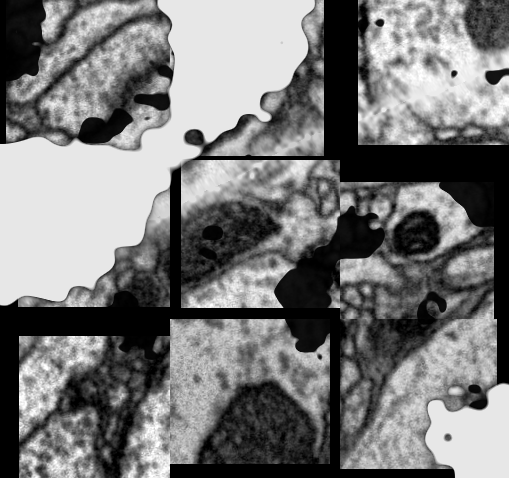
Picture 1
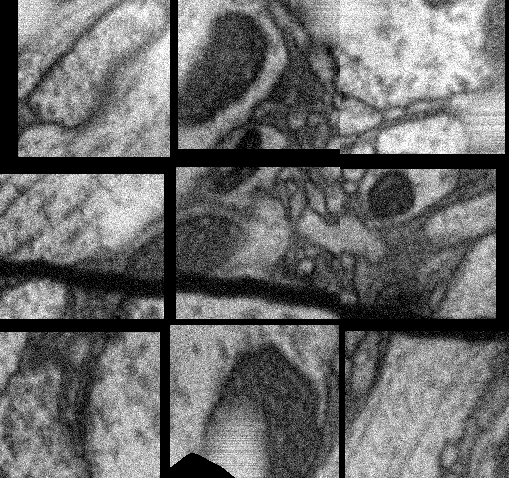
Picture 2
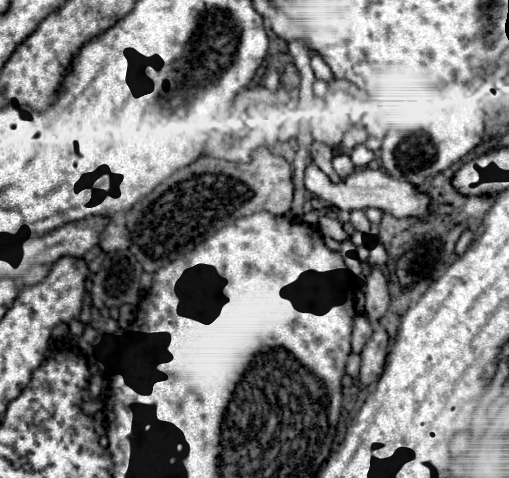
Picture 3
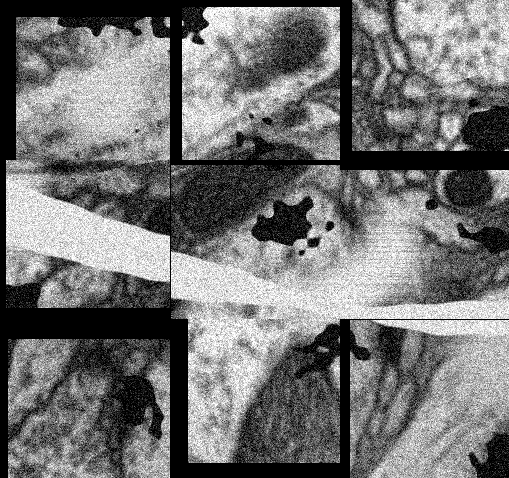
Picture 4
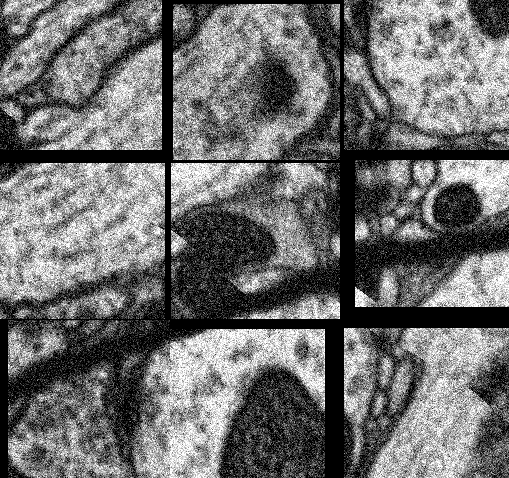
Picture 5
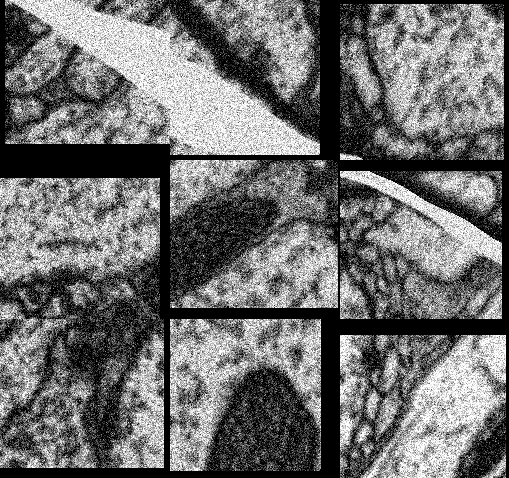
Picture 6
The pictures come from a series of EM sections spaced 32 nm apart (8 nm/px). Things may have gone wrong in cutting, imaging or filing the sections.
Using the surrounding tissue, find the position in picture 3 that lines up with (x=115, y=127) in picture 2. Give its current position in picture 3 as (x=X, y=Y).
(x=84, y=115)

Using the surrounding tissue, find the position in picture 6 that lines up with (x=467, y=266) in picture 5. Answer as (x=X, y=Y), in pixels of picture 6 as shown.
(x=466, y=343)

